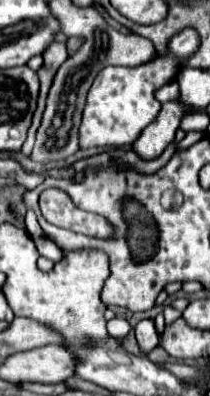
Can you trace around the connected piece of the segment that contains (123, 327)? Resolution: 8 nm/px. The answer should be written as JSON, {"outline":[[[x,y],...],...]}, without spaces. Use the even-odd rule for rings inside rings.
{"outline":[[[115,316],[113,320],[107,322],[107,330],[109,330],[109,334],[127,334],[131,330],[131,326],[129,326],[127,320]]]}

